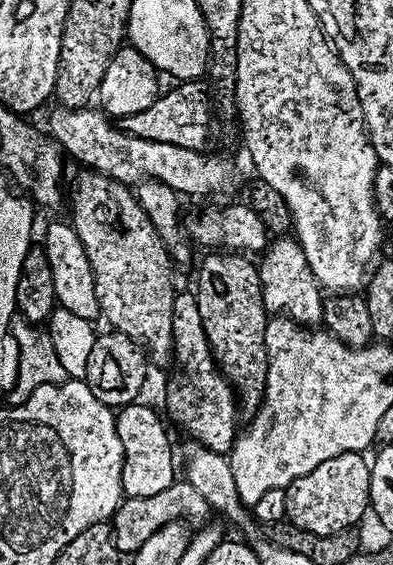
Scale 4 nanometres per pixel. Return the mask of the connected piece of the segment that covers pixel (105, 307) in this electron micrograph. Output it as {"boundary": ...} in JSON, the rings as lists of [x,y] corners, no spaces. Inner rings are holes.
{"boundary":[[[90,169],[80,170],[80,175],[75,179],[75,188],[70,188],[69,191],[69,203],[71,199],[71,216],[69,216],[70,222],[73,224],[77,237],[81,241],[81,245],[85,249],[87,254],[87,260],[91,266],[91,272],[93,273],[93,285],[95,286],[95,296],[99,302],[98,314],[104,315],[109,322],[112,323],[114,330],[118,334],[129,337],[135,343],[138,343],[147,353],[147,358],[152,364],[155,363],[159,367],[163,367],[172,362],[173,352],[171,346],[173,345],[173,301],[177,294],[177,288],[175,288],[175,279],[171,276],[171,267],[173,268],[173,260],[170,253],[167,252],[167,246],[161,241],[161,237],[157,233],[157,229],[153,225],[153,221],[149,221],[149,217],[145,213],[145,209],[141,209],[136,192],[132,190],[128,184],[118,183],[116,179],[110,179],[107,175],[102,175],[99,171],[93,171]]]}

